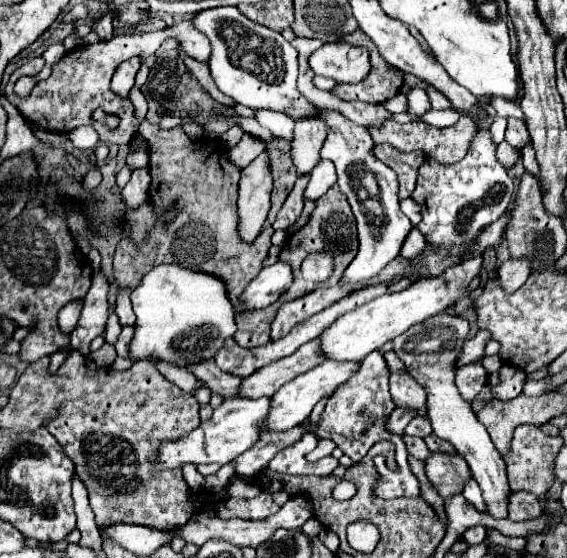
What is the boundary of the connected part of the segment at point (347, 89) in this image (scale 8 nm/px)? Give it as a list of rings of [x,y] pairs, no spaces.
[[[356,30],[356,32],[344,36],[342,40],[348,44],[354,44],[354,46],[366,46],[370,52],[372,70],[358,84],[338,84],[334,88],[334,94],[344,100],[362,100],[362,102],[374,102],[374,104],[396,96],[398,90],[402,88],[400,74],[394,68],[390,70],[388,62],[384,62],[384,58],[380,58],[374,42],[362,30]]]

